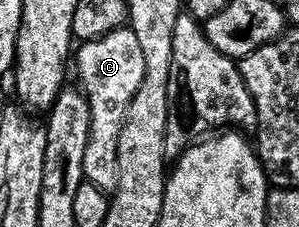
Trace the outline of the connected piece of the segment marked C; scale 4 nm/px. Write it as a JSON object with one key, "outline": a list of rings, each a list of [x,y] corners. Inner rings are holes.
{"outline":[[[123,27],[108,31],[91,41],[81,42],[76,49],[76,61],[77,57],[77,84],[86,94],[90,108],[88,147],[84,147],[85,182],[94,184],[110,195],[118,186],[116,151],[122,124],[140,83],[144,83],[144,51],[140,51],[140,42],[133,31]]]}

